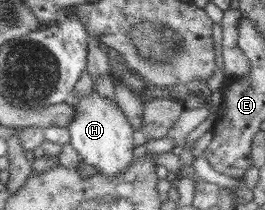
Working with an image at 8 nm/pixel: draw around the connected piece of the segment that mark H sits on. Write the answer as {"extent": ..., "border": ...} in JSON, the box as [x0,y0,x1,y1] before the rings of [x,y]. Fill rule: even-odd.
{"extent":[67,91,136,179],"border":[[[73,91],[73,102],[71,103],[72,106],[77,110],[75,112],[75,117],[73,118],[73,121],[70,122],[70,124],[67,126],[67,129],[69,130],[70,133],[70,144],[72,145],[72,148],[76,150],[79,154],[79,158],[81,158],[82,162],[84,162],[85,165],[90,165],[94,168],[97,168],[98,171],[100,171],[98,174],[110,179],[112,177],[120,177],[123,173],[126,172],[126,168],[130,167],[132,165],[132,162],[136,158],[134,158],[134,148],[135,144],[133,141],[133,128],[132,125],[129,123],[129,120],[123,115],[122,109],[117,105],[117,102],[110,101],[106,99],[105,97],[102,97],[101,95],[98,95],[96,91],[91,91],[89,95],[84,95],[84,97],[80,97],[80,99],[77,99],[74,96],[74,91]]]}

